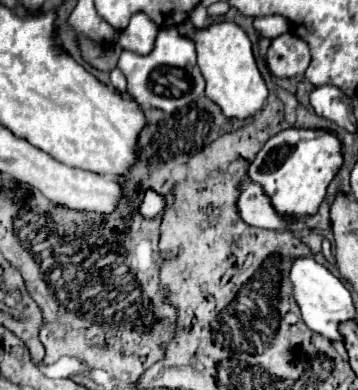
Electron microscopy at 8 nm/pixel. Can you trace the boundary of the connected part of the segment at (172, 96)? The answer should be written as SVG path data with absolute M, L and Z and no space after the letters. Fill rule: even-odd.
M176 26L162 28L156 46L148 56L140 56L134 52L122 52L118 60L118 68L128 80L128 94L134 96L134 100L140 106L152 106L164 112L174 112L204 92L204 78L196 64L196 46L192 40L182 36ZM192 96L192 98L184 98Z

